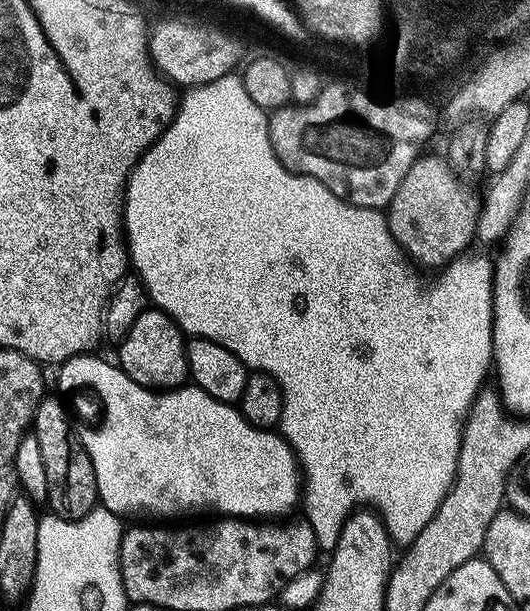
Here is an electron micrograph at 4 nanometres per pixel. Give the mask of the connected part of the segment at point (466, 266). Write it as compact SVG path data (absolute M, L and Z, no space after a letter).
M228 76L226 78L218 78L204 86L190 87L184 94L187 95L184 98L182 95L178 99L174 120L165 128L163 135L139 157L139 163L131 169L131 175L127 178L127 189L123 200L123 229L125 231L125 245L127 247L130 269L134 271L139 281L146 288L150 305L156 310L164 310L179 326L184 335L194 336L196 339L206 338L209 341L216 342L227 348L229 352L235 353L252 371L272 374L279 381L279 387L283 390L285 409L281 412L278 429L283 437L287 439L289 445L291 445L291 450L295 453L299 463L301 471L301 506L307 509L305 520L313 528L320 551L330 552L335 549L339 542L339 534L343 530L344 522L360 508L370 508L378 513L383 520L384 526L387 528L387 533L391 535L392 543L399 544L399 542L403 542L402 544L410 544L421 532L421 528L425 528L425 524L429 524L431 517L439 511L440 504L445 500L447 493L450 492L451 486L455 482L459 449L463 439L463 424L471 412L472 402L479 395L481 387L486 383L483 381L486 380L487 374L489 378L489 371L493 366L491 322L495 318L495 268L492 259L490 257L488 259L482 258L479 254L473 255L472 258L460 256L448 262L442 272L436 273L439 275L432 282L423 282L422 276L418 274L420 271L416 269L411 259L395 243L395 238L387 227L387 219L378 209L371 209L368 206L352 206L344 198L339 198L333 192L329 192L329 188L325 188L325 184L321 184L312 178L306 178L303 174L295 174L292 170L286 170L283 167L281 160L271 147L271 137L267 131L268 115L260 106L253 104L249 92L245 92L242 77Z

